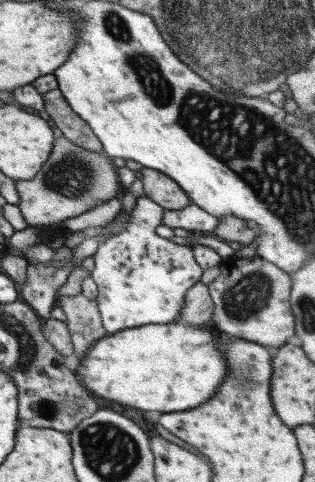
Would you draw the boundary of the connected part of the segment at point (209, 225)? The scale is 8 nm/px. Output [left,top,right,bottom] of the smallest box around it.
[158,203,219,232]

